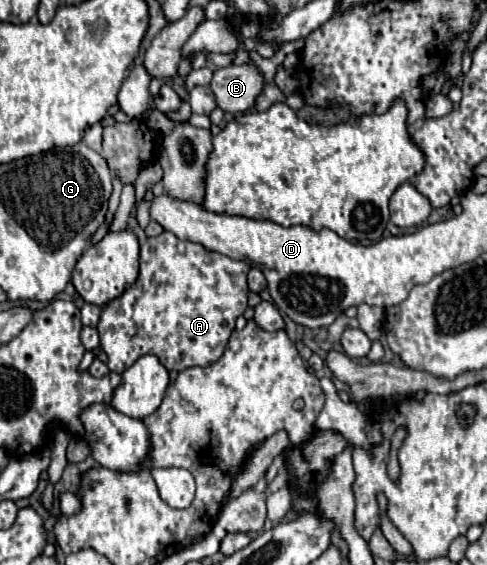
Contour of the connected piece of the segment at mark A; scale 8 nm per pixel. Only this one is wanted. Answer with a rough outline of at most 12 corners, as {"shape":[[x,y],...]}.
{"shape":[[170,231],[98,323],[108,369],[224,355],[252,267]]}

